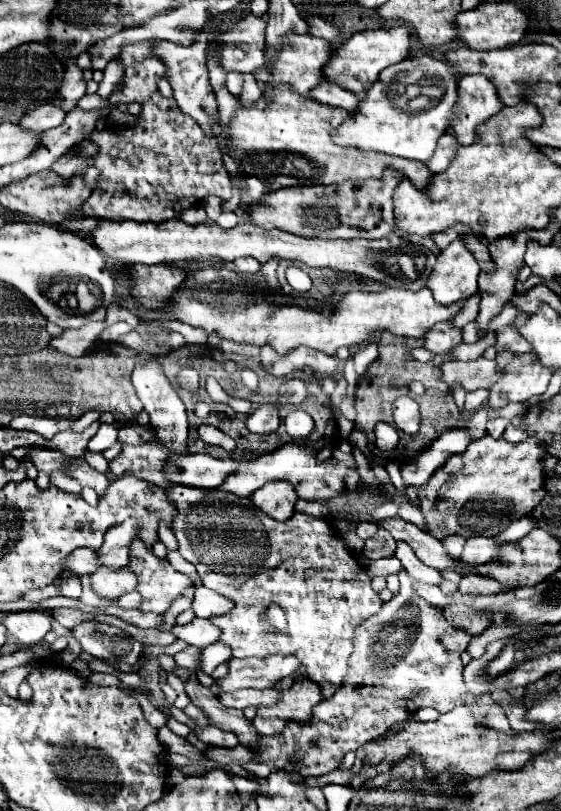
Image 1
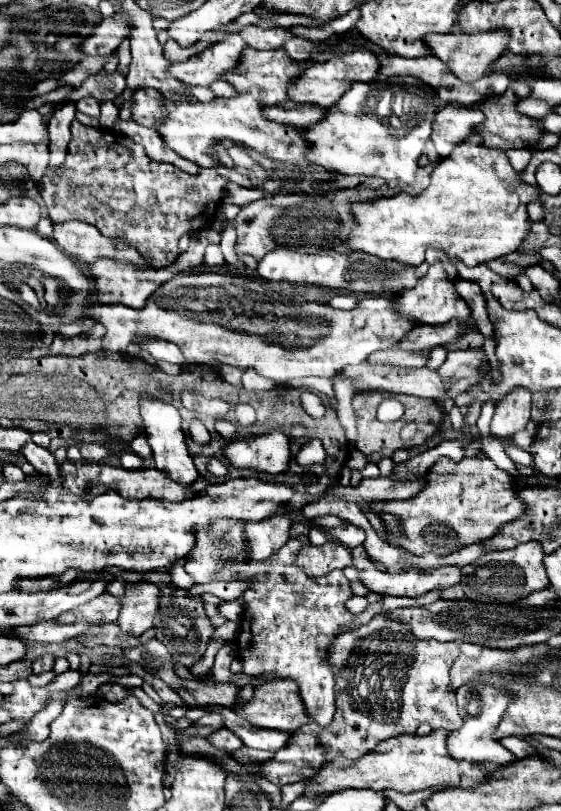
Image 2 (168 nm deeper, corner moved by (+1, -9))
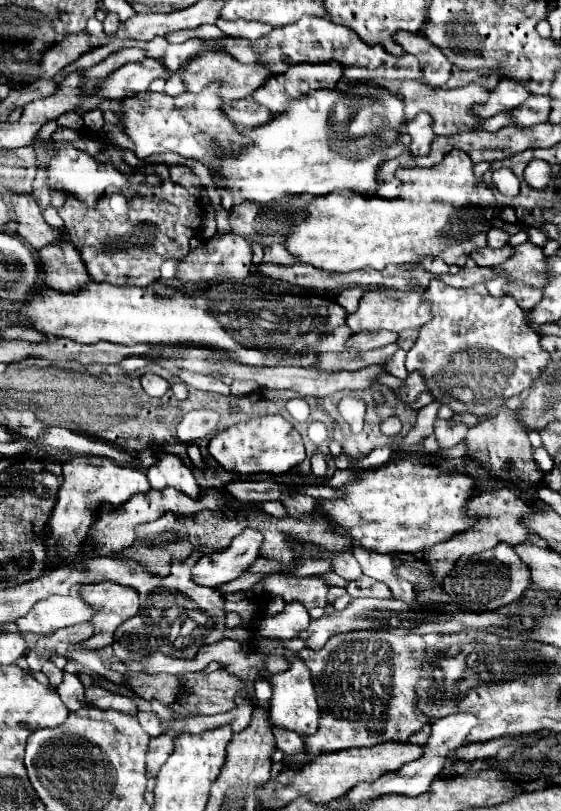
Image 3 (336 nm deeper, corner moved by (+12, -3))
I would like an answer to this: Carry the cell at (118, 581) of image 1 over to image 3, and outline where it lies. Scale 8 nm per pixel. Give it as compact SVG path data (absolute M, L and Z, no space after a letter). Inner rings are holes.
M50 596L46 600L38 600L26 616L16 620L16 626L20 632L48 636L60 628L88 622L92 614L92 606L76 596Z

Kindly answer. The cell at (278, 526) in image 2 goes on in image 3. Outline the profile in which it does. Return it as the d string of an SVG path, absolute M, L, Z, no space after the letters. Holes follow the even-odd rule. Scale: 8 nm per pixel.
M244 530L232 540L232 544L208 556L202 556L192 568L192 582L198 586L220 588L222 584L238 578L258 558L262 534L256 530Z

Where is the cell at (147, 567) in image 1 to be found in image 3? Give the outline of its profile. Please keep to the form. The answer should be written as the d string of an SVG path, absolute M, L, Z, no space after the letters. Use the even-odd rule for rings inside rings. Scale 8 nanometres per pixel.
M116 582L84 584L80 588L80 598L96 610L90 620L94 634L88 640L80 642L80 646L86 650L100 650L104 646L110 646L114 640L114 630L124 620L132 618L140 608L136 590L120 586Z

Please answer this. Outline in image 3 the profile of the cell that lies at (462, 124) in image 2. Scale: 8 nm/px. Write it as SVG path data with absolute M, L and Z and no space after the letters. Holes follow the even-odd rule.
M418 114L414 120L410 120L406 124L406 132L410 134L412 142L410 142L410 152L420 156L420 154L428 154L430 152L430 144L434 140L434 132L432 132L432 118L428 114Z

